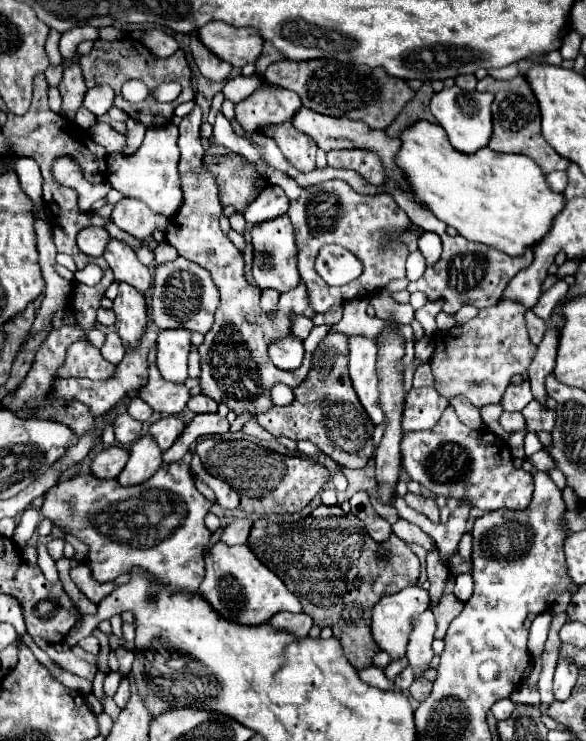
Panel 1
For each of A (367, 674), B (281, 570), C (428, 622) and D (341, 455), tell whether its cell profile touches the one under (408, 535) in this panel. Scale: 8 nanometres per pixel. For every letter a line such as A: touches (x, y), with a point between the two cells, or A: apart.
A: apart
B: touches (399, 538)
C: apart
D: apart

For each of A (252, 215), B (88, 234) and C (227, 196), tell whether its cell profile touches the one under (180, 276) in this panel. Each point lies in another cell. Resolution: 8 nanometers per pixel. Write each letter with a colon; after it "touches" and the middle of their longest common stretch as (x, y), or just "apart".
A: apart
B: apart
C: apart

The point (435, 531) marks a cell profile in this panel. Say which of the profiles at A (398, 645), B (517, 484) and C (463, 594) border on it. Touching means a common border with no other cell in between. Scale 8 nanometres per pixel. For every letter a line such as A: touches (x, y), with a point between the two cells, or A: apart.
A: apart
B: touches (467, 502)
C: apart

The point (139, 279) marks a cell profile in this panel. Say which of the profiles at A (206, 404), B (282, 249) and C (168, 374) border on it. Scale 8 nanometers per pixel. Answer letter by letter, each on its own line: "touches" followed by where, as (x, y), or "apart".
A: apart
B: apart
C: apart

